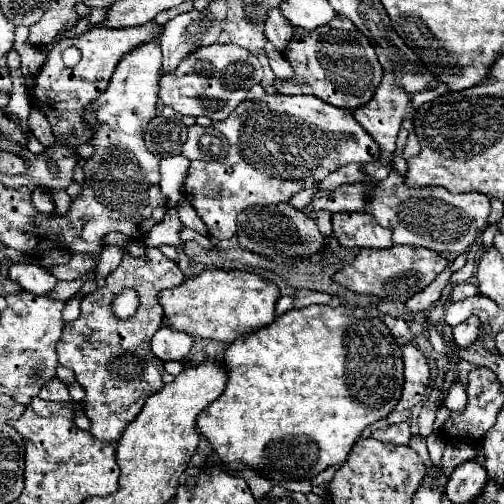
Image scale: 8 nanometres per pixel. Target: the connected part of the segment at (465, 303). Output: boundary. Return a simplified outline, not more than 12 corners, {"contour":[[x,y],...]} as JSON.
{"contour":[[486,296],[452,302],[444,312],[450,326],[458,326],[482,310],[488,320],[499,307]]}

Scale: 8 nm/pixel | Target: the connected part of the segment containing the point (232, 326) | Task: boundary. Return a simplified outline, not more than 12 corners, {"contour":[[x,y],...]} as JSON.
{"contour":[[204,270],[162,290],[164,324],[230,344],[276,318],[280,288]]}

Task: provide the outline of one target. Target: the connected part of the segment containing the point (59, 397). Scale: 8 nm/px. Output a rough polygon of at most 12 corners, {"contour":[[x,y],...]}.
{"contour":[[60,378],[46,382],[38,394],[44,400],[70,402]]}

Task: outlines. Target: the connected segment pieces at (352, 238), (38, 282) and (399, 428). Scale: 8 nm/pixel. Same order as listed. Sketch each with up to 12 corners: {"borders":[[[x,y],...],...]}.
{"borders":[[[368,212],[332,214],[348,248],[390,248],[392,232]],[[14,264],[8,276],[26,292],[50,294],[58,284],[38,264]],[[408,422],[374,430],[374,440],[408,444],[412,438]]]}

